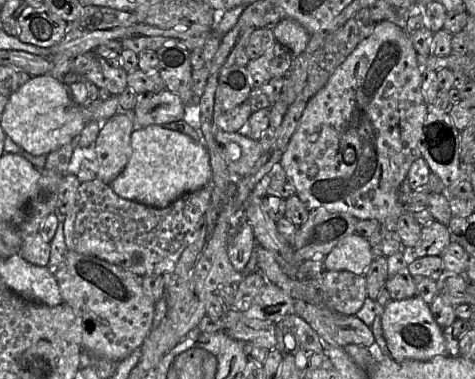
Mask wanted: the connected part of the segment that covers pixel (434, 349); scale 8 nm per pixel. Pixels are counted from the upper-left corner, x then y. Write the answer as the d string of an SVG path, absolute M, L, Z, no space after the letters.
M414 296L391 300L380 308L381 323L389 355L396 362L428 361L439 355L447 355L445 331L435 322L429 305L420 297Z

